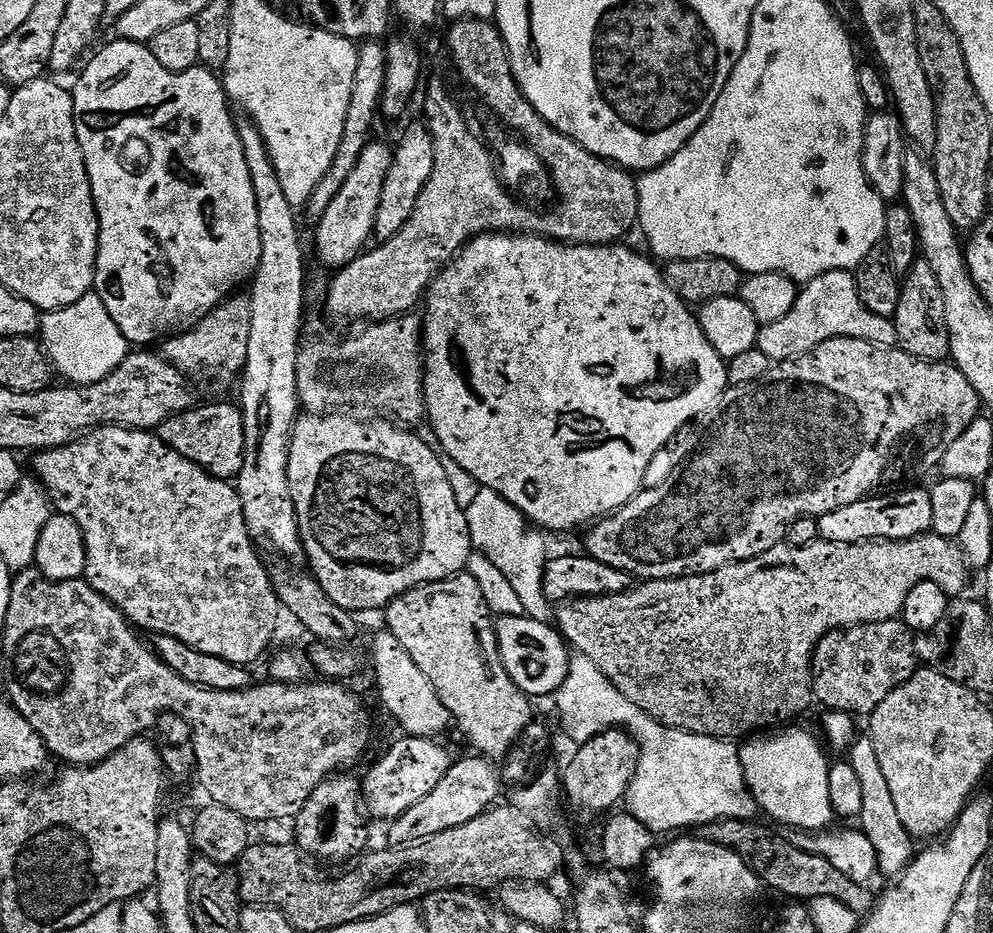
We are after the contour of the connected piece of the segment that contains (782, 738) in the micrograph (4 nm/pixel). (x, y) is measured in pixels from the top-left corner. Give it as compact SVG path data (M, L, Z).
M784 726L779 730L768 730L763 734L753 734L739 745L740 761L746 778L746 786L750 790L755 807L760 808L772 820L785 824L788 830L801 832L823 832L834 820L830 806L830 767L829 753L822 743L821 737L804 728Z

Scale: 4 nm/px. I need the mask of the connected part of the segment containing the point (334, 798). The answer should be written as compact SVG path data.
M352 774L328 777L316 787L310 798L306 798L302 810L294 818L295 824L294 843L305 857L316 862L329 860L332 864L340 864L343 860L355 861L369 847L370 820L362 803L361 781L357 778L355 780Z

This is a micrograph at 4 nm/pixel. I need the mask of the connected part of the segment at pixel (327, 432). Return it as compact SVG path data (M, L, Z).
M304 414L297 419L296 429L292 431L288 451L288 477L300 527L300 540L304 543L304 556L309 564L307 567L330 598L330 602L342 606L347 612L361 614L360 612L372 612L375 608L387 609L392 601L410 589L417 588L419 584L433 584L439 580L448 580L451 576L461 575L468 567L468 559L474 554L470 526L464 513L465 505L462 500L460 504L455 486L448 481L448 472L444 469L445 461L431 443L428 445L426 441L419 440L412 432L415 431L405 430L384 418L376 418L373 424L363 424L362 421L355 420L352 414Z

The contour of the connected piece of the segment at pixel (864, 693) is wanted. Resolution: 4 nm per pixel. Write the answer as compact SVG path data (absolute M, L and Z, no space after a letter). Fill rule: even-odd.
M903 619L887 620L881 624L859 624L853 628L837 628L826 634L818 642L812 653L812 691L815 699L825 704L825 709L834 712L847 712L853 717L871 717L872 711L890 695L895 688L902 686L918 670L917 637L913 629Z

